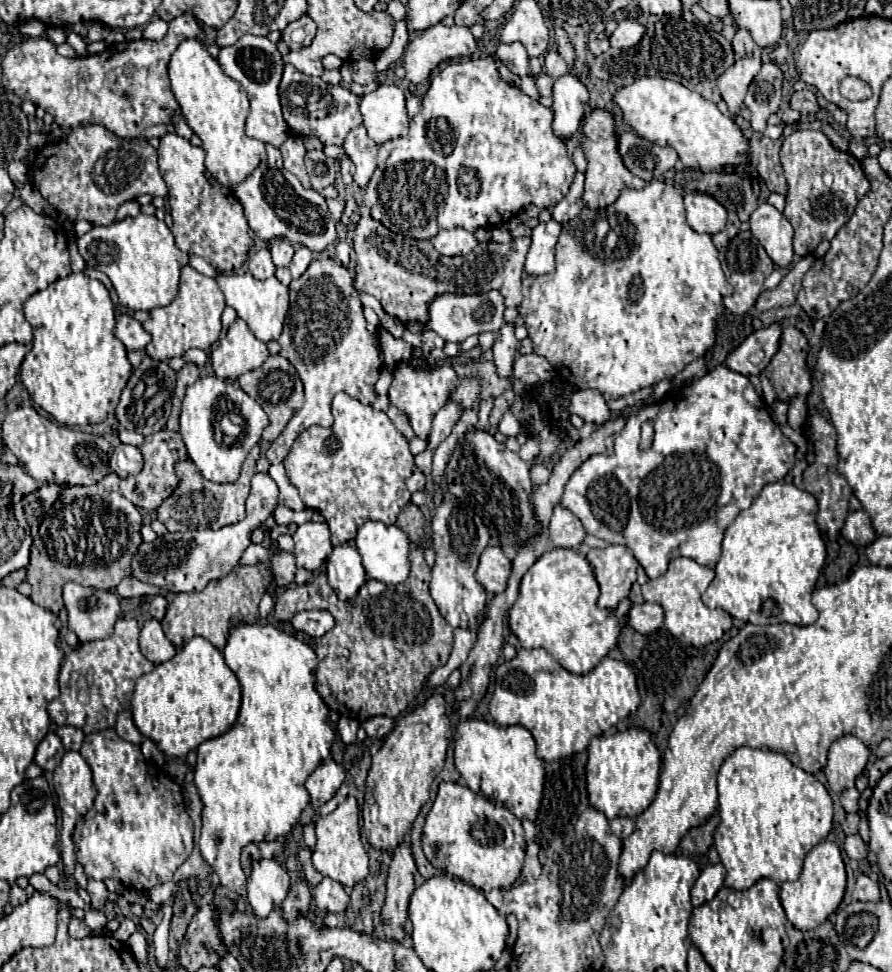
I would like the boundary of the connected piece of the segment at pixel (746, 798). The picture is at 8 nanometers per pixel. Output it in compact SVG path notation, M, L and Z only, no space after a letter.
M738 748L728 756L718 774L718 802L720 802L720 826L714 832L714 848L726 868L724 886L734 890L746 890L760 878L774 882L796 880L802 870L804 856L810 848L826 840L832 830L832 798L824 784L812 774L794 766L784 754L772 750Z

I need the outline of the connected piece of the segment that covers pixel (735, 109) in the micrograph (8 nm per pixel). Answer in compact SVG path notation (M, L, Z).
M756 56L740 58L734 62L732 68L728 68L718 78L720 94L722 94L724 102L728 104L728 112L732 116L736 116L740 112L740 108L744 106L746 90L748 90L752 78L758 74L758 70L760 70L760 60Z

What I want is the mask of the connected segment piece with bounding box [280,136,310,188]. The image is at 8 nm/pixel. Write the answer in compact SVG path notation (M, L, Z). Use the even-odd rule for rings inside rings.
M290 136L290 138L280 146L280 152L282 152L282 158L284 158L284 168L290 170L290 172L302 182L304 188L310 188L310 180L308 180L308 174L306 174L306 168L304 168L306 148L304 148L304 144L302 144L302 138Z

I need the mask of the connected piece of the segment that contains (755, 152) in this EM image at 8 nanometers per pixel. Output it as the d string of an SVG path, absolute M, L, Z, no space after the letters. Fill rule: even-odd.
M754 132L750 138L750 160L770 192L786 194L788 184L786 184L782 164L778 158L780 146L782 146L782 138L770 140L764 134Z

